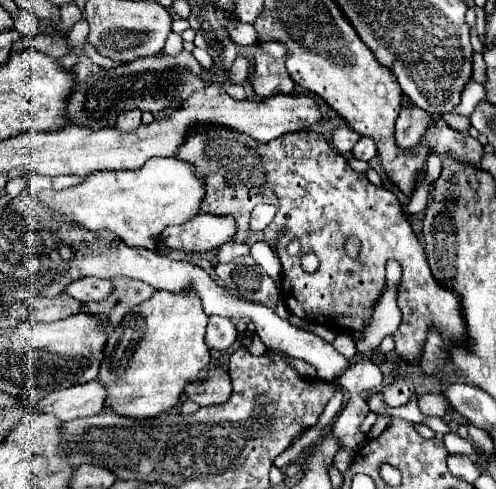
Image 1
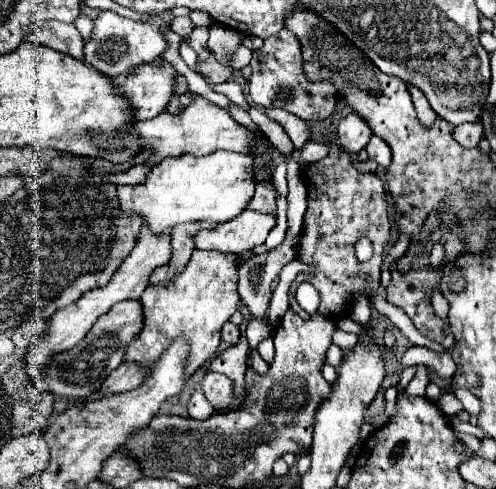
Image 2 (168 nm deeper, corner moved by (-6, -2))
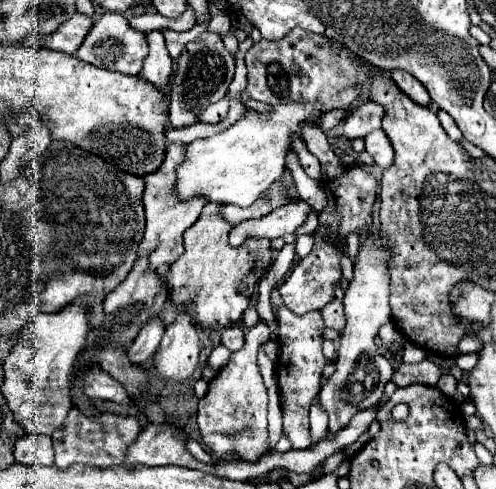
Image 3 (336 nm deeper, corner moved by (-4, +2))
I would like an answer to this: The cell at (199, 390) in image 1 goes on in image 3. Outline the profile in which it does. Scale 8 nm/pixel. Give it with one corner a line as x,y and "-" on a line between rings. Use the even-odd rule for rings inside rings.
264,320
246,330
246,342
238,352
232,352
230,362
208,382
206,396
198,402
198,428
210,450
220,456
240,456
242,460
256,462
268,452
268,394
262,382
256,356
258,348
268,342
270,328

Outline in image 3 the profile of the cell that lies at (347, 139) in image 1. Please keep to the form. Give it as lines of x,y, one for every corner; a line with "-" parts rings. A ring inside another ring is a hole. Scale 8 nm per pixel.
368,100
368,102
356,106
344,118
344,136
348,140
356,140
356,138
368,136
372,130
380,128
382,116
384,116
384,108
380,104
376,104
376,102

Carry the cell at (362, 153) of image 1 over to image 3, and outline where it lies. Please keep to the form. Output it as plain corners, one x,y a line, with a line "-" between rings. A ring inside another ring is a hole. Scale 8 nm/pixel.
374,130
370,132
366,138
366,152
374,158
374,162
380,166
380,168
388,168
392,164
392,156
394,156
394,150
392,150
392,144
388,140
388,136
384,134
384,130

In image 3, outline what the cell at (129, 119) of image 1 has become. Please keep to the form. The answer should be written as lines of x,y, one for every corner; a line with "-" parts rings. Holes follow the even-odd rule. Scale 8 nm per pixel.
158,30
148,32
148,44
150,44
150,54
144,60
142,72
138,76
154,84
154,88
158,88
164,94
164,88
170,84
170,76
174,70
172,70
172,60
166,50
162,32

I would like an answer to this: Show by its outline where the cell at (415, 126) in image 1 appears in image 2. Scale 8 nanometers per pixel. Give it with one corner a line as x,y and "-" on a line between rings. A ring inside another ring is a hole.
408,84
408,90
410,90
410,94
412,94
412,102
414,102
414,108
416,108
416,112
418,112
418,120
420,120
424,126
434,124
434,120
436,120
438,116
432,112
432,108
430,108
426,96
424,96
416,86
412,86
412,84

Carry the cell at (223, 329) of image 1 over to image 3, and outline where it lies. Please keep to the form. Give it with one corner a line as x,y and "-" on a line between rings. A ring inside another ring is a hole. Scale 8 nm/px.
228,326
228,328
222,332
222,344
224,344
228,350
232,350
232,352
240,350
242,344
244,344
244,330
242,330
240,326

